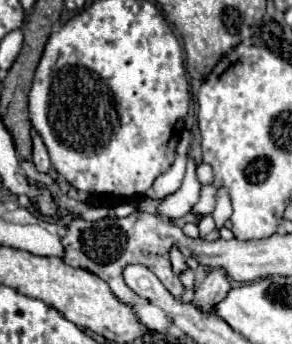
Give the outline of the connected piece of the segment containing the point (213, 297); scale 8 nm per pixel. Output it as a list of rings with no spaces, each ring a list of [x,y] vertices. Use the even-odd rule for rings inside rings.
[[[211,270],[205,280],[199,284],[199,288],[195,288],[195,298],[193,304],[207,312],[207,314],[215,314],[215,306],[225,300],[227,292],[231,290],[227,276],[223,276],[223,270]]]

